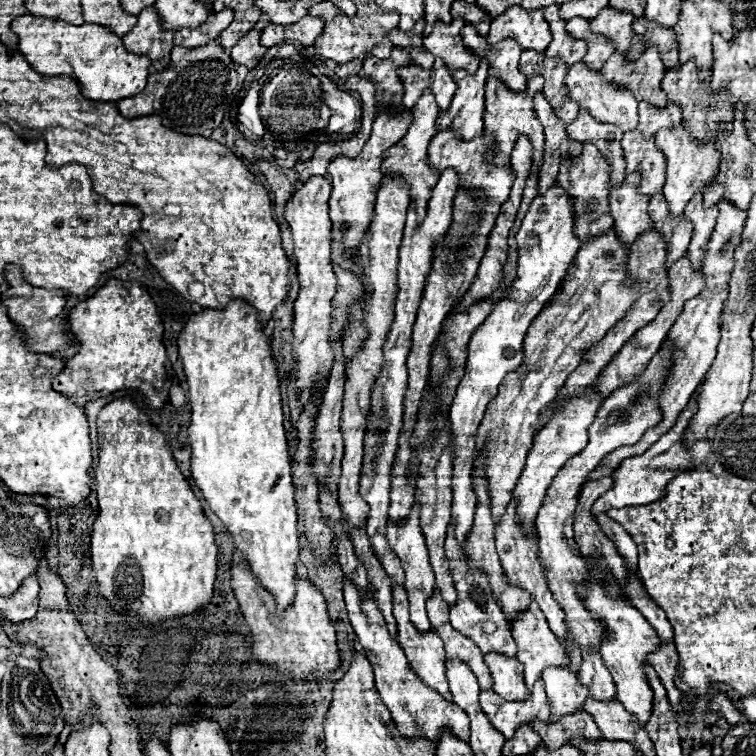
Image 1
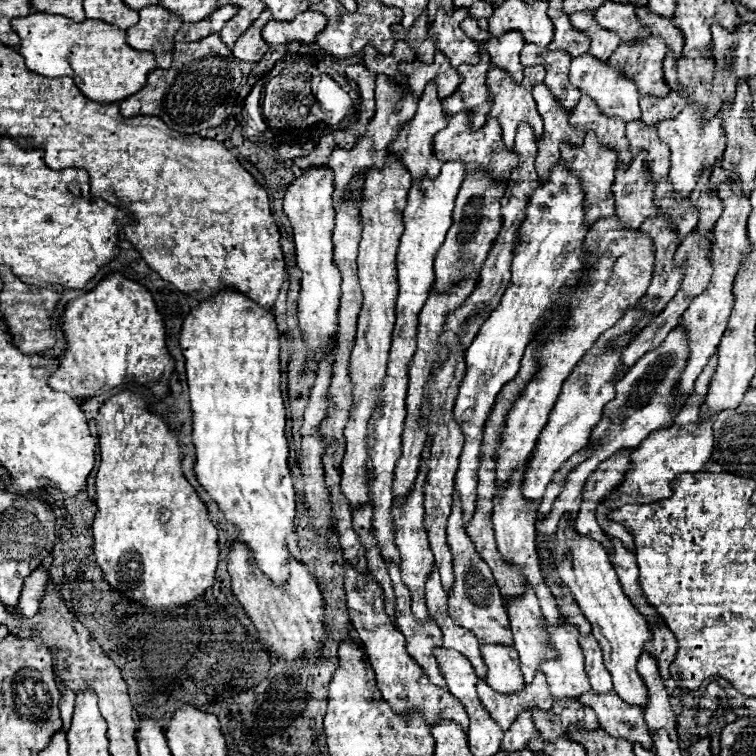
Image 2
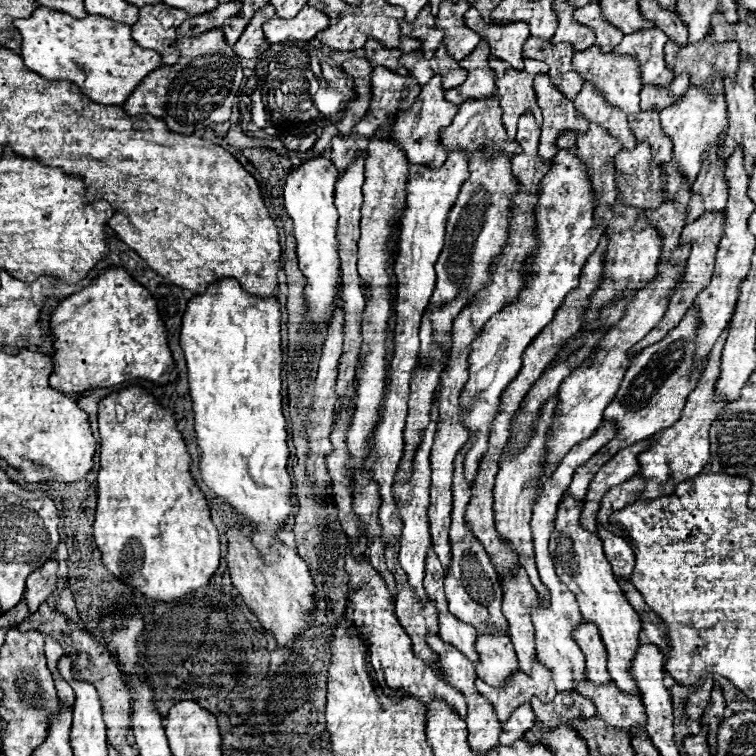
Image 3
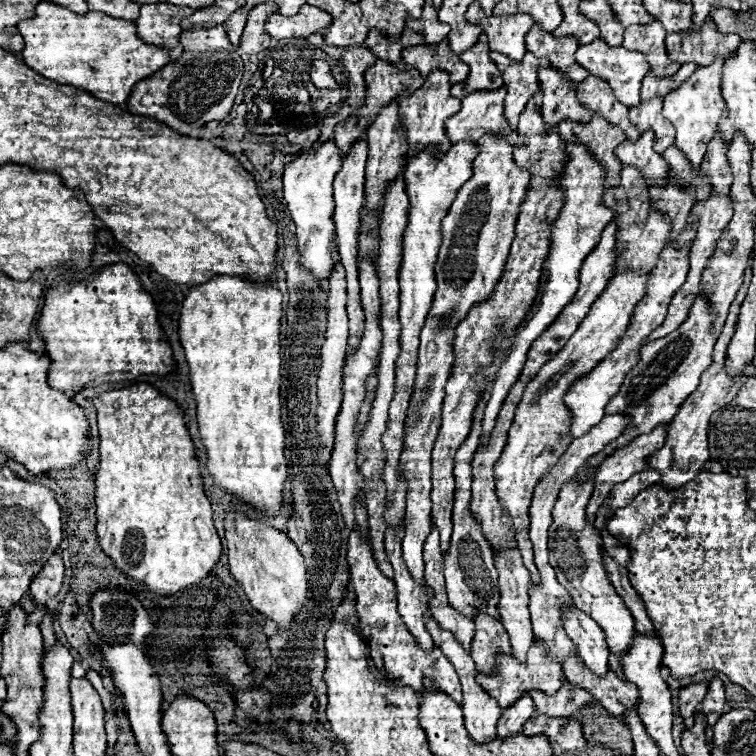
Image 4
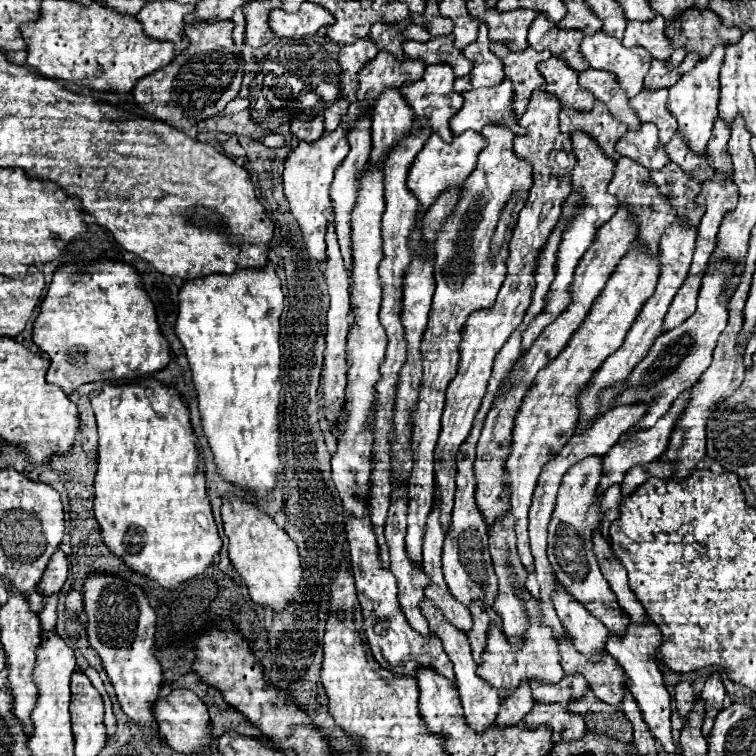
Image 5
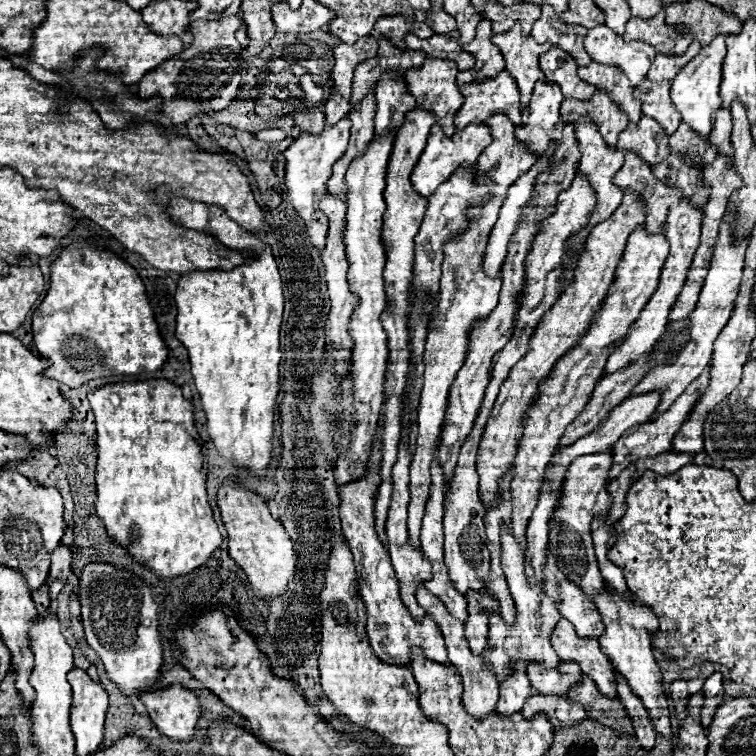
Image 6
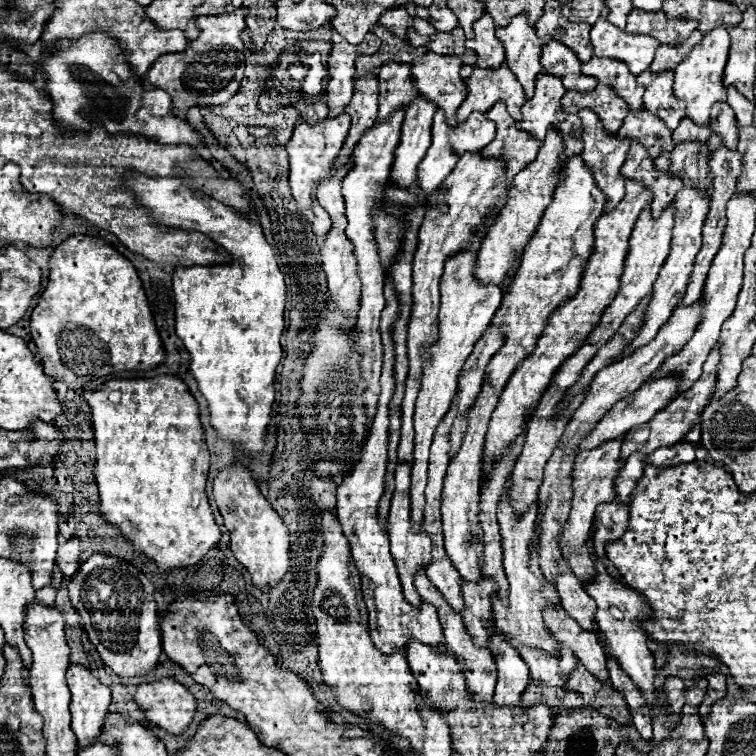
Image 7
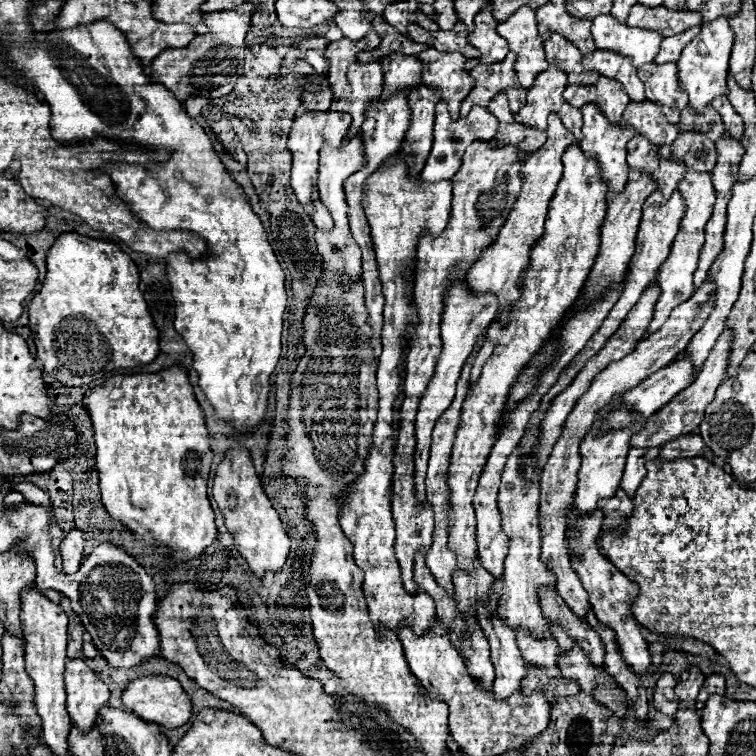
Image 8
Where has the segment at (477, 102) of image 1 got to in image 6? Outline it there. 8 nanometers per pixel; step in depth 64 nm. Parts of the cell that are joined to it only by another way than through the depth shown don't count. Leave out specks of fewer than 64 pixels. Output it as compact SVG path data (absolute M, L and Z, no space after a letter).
M482 20L476 28L476 38L462 46L466 52L474 54L476 64L472 70L458 72L458 86L464 86L468 82L480 82L484 78L494 78L500 70L504 70L504 58L500 50L492 44L492 22Z

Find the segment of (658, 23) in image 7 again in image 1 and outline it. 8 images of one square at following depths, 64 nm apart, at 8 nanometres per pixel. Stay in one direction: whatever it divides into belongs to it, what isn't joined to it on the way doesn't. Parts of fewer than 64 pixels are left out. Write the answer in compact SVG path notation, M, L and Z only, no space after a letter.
M656 46L646 48L634 62L630 62L626 54L614 52L612 58L602 66L602 70L604 78L608 78L612 84L632 90L636 100L664 106L666 94L660 88L660 82L664 78L664 64Z

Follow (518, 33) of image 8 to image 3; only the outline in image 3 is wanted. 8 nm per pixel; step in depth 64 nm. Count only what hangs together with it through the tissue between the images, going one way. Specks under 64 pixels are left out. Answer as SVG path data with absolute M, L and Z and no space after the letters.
M490 56L490 66L496 72L496 86L500 94L500 106L504 110L502 120L508 130L508 138L516 136L516 124L518 118L530 108L534 94L534 74L528 74L526 70L514 70L506 68L506 62L500 58Z

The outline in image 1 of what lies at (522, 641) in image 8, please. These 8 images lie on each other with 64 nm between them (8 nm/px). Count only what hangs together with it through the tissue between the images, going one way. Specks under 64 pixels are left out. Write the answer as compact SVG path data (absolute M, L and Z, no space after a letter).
M584 710L566 714L564 718L556 720L556 722L550 722L550 720L548 722L532 722L532 728L542 736L542 742L552 750L566 744L572 736L592 738L592 740L602 738L592 714L588 714Z

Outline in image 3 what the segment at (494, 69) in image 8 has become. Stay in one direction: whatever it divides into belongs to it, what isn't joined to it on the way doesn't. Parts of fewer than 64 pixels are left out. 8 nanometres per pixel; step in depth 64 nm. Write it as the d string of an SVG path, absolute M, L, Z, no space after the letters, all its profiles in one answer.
M492 96L492 98L470 98L468 102L460 104L458 114L454 116L454 120L450 122L450 126L446 126L440 134L442 144L446 144L450 150L456 148L466 148L470 154L478 148L484 146L486 150L492 152L500 152L506 150L510 156L516 152L522 152L522 148L516 142L508 140L506 128L502 124L502 110L500 110L500 96Z

